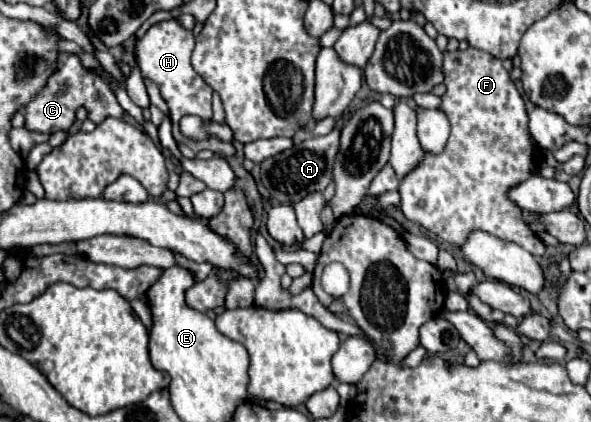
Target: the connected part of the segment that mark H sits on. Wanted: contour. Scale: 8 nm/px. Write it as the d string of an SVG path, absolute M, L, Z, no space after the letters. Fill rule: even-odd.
M176 19L164 21L164 23L158 23L158 25L150 27L148 33L142 39L138 39L136 47L134 47L136 65L138 65L140 73L142 73L142 77L150 79L160 89L162 99L168 103L168 115L172 119L172 133L174 133L176 143L184 143L196 153L202 151L202 149L210 149L216 155L234 157L236 149L234 149L232 143L224 143L224 141L218 141L218 139L208 139L208 141L202 141L202 143L194 143L190 139L184 139L178 133L178 121L180 121L180 117L184 117L188 113L190 115L200 115L202 119L210 119L212 117L212 105L210 105L212 103L212 89L194 71L194 67L190 63L192 51L194 51L194 35L190 31L186 31L184 27L180 27Z

